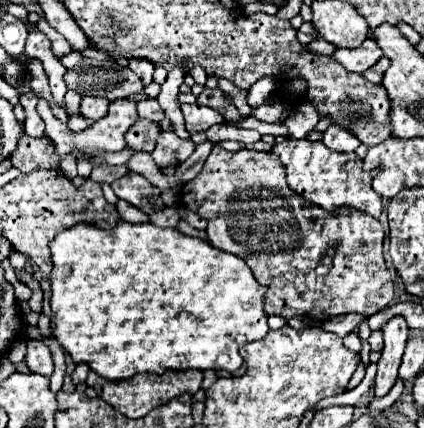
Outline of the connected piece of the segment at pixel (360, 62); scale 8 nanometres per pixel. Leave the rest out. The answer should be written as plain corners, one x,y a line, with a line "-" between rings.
367,38
359,48
353,48
347,52
335,52
333,58
337,58
337,62
343,64
347,70
361,74
373,64
377,64
383,58
383,52
375,40

